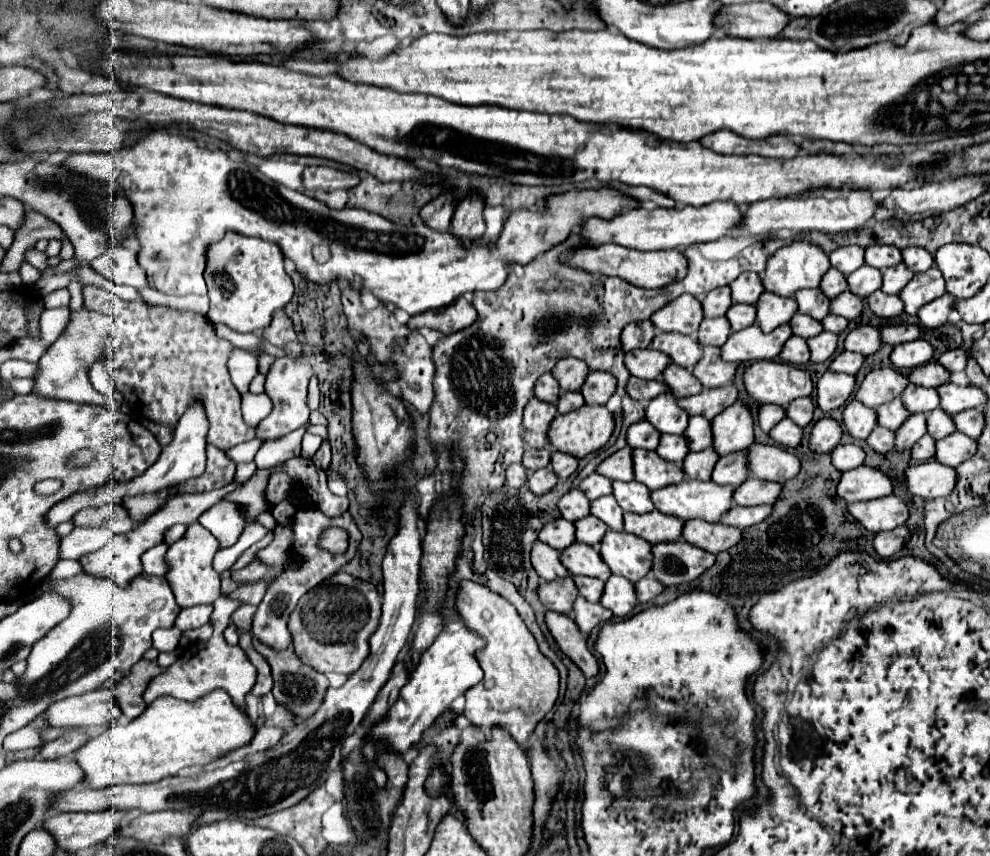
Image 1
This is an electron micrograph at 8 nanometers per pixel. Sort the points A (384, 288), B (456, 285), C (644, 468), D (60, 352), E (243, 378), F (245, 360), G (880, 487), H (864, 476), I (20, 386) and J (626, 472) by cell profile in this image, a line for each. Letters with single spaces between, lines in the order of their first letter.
A B
C
D
E F
G H
I
J

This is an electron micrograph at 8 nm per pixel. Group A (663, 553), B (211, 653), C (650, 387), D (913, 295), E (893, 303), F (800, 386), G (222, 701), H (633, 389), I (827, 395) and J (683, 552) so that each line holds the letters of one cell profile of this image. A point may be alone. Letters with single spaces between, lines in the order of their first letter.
A J
B
C H
D
E
F
G
I

